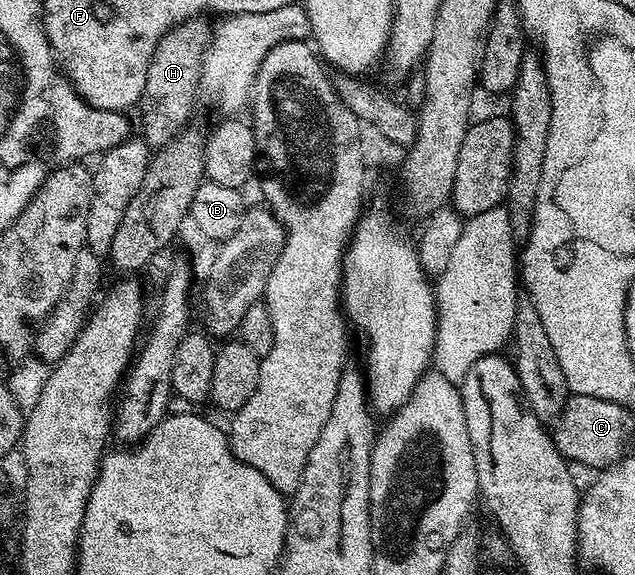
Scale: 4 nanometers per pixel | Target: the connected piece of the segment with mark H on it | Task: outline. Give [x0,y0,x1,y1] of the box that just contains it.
[139,18,213,149]

